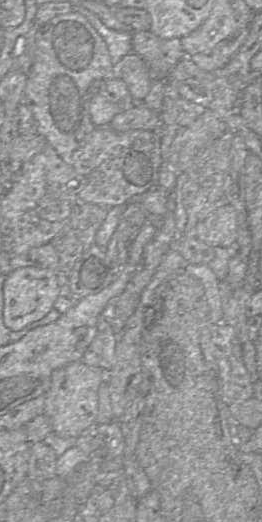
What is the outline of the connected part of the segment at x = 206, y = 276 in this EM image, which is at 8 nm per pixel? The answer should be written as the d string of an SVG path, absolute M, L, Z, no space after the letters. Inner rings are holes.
M187 264L185 272L197 278L204 287L205 297L210 308L210 319L213 324L223 322L220 280L209 264Z

